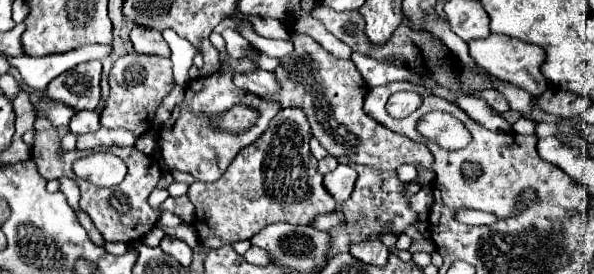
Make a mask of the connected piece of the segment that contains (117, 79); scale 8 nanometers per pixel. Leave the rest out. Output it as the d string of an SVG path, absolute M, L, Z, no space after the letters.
M125 55L115 61L109 73L109 85L111 95L101 113L101 125L107 129L123 127L139 137L151 127L157 107L175 85L171 73L171 59L153 55Z

